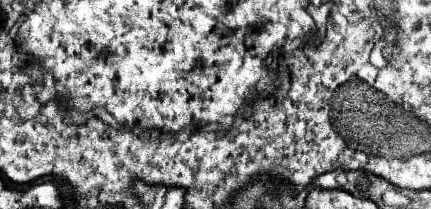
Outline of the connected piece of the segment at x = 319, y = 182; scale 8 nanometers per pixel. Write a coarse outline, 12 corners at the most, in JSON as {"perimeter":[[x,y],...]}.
{"perimeter":[[336,171],[314,177],[310,185],[338,189]]}

